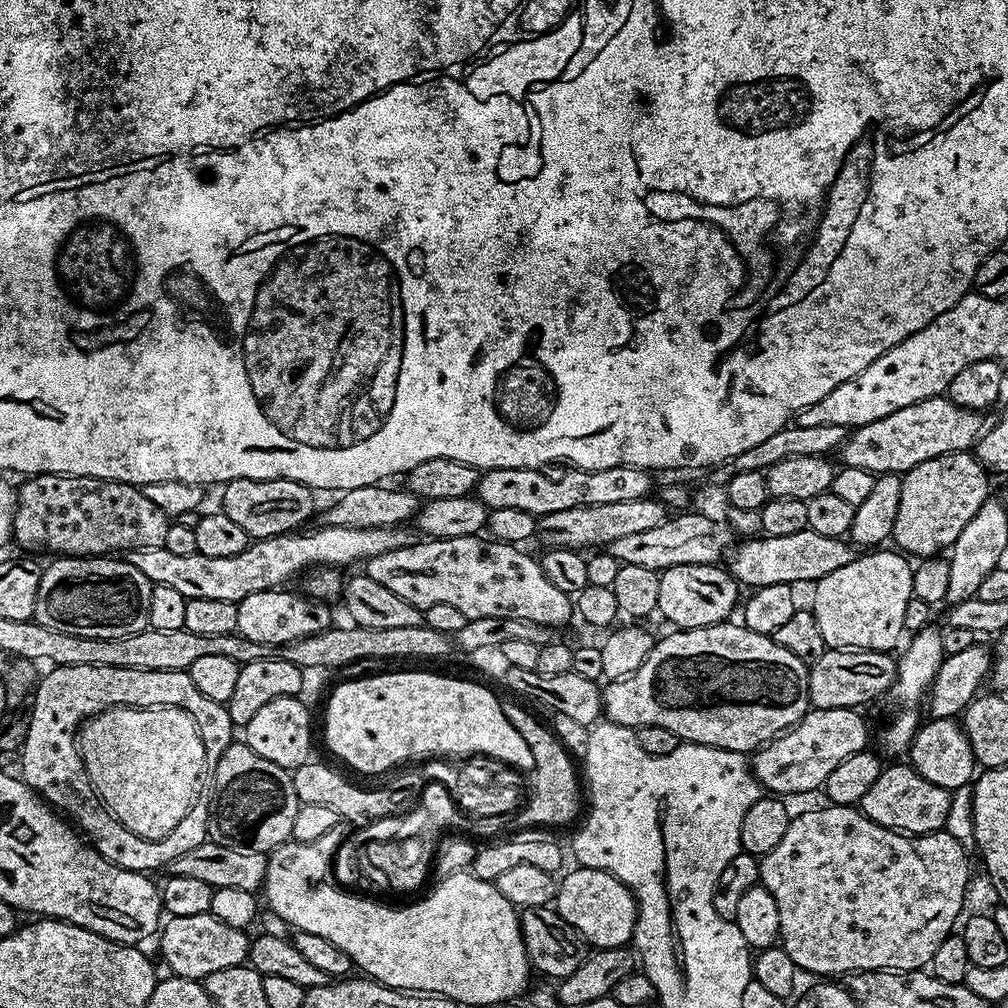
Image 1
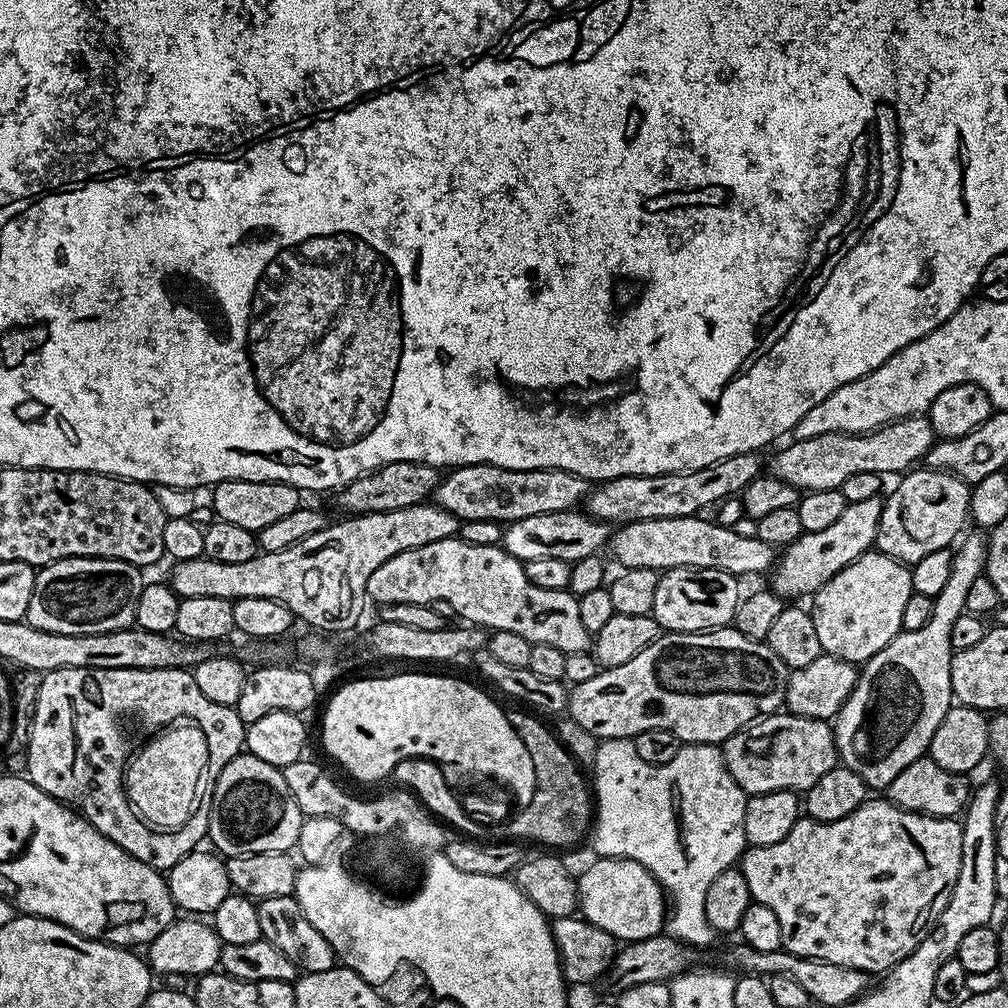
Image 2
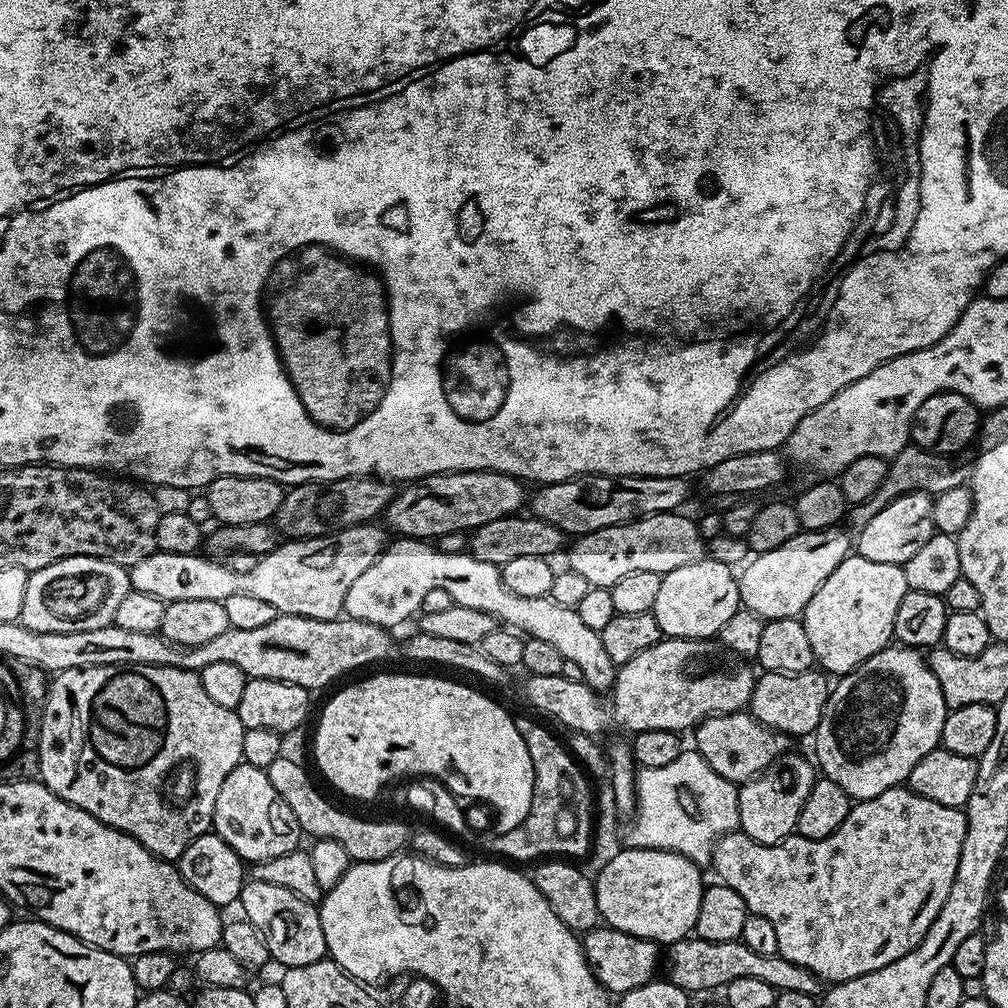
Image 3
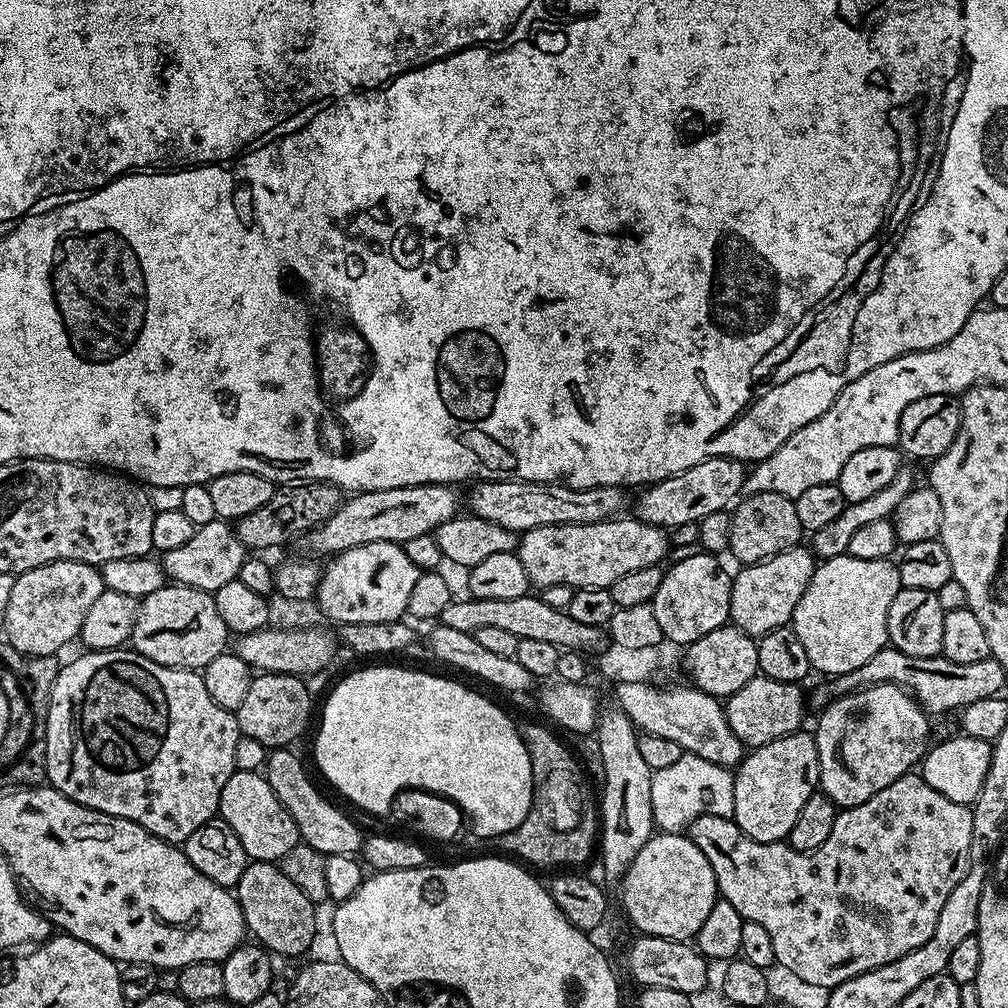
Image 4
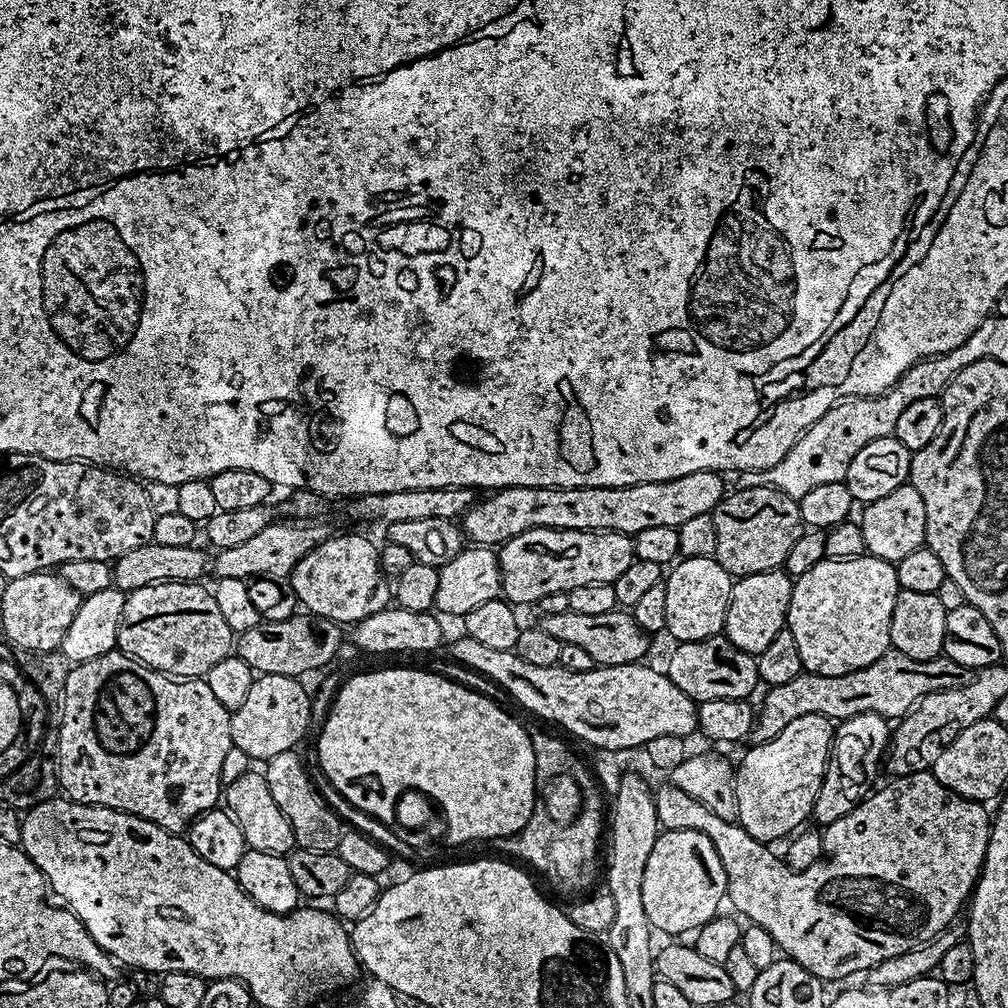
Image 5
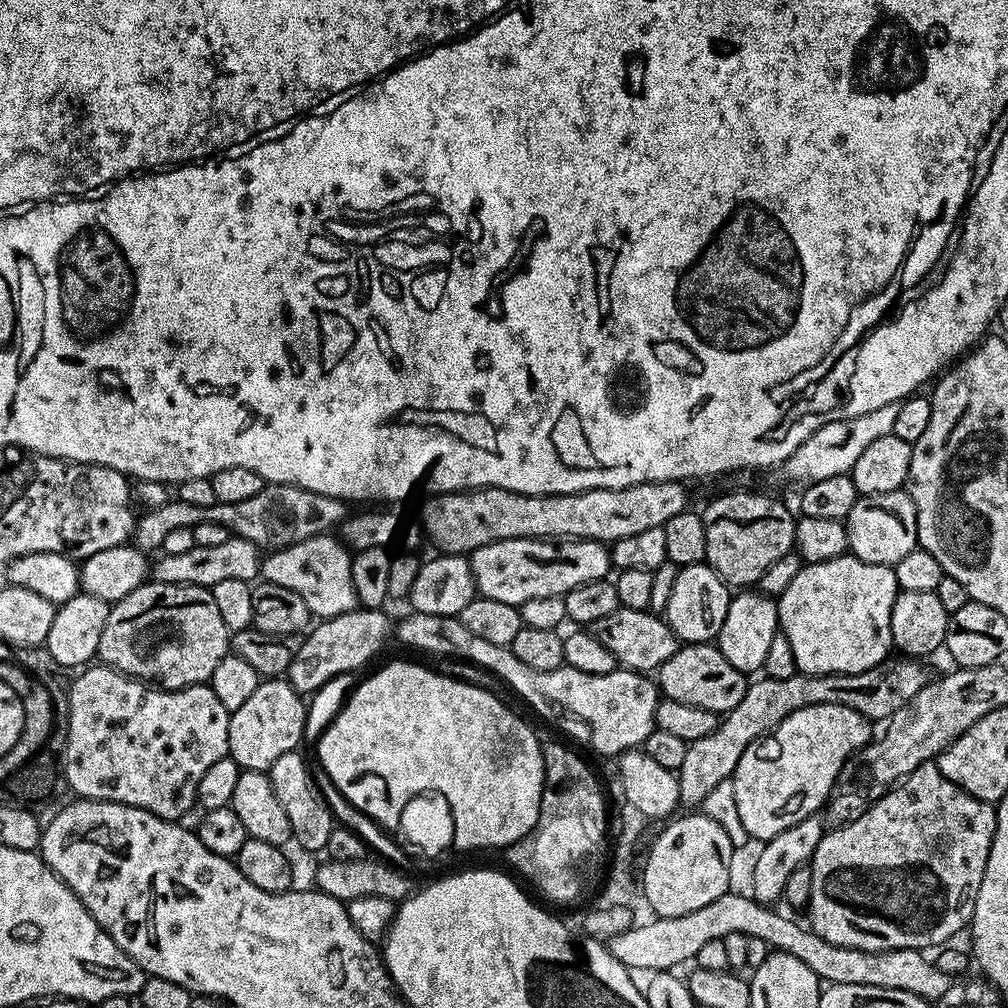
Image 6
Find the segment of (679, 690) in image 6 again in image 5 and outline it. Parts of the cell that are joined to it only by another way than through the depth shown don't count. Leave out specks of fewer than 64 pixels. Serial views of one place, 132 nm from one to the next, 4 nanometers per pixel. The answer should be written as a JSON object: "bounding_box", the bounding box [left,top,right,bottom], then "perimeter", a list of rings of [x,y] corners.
{"bounding_box":[666,634,760,700],"perimeter":[[[723,634],[712,636],[709,640],[686,640],[677,643],[675,647],[666,671],[674,686],[678,686],[678,690],[682,690],[682,694],[686,694],[691,700],[748,700],[751,692],[760,684],[755,656],[738,650]]]}

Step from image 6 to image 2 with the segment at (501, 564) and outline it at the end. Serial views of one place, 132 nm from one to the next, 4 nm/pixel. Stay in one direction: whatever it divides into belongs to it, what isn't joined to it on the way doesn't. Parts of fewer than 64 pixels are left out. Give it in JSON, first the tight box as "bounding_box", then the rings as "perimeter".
{"bounding_box":[610,515,774,578],"perimeter":[[[694,515],[669,520],[635,520],[611,533],[610,549],[624,568],[713,568],[745,578],[767,573],[773,567],[774,549],[754,534],[743,536],[740,530],[722,526],[715,519],[700,519],[704,518]]]}

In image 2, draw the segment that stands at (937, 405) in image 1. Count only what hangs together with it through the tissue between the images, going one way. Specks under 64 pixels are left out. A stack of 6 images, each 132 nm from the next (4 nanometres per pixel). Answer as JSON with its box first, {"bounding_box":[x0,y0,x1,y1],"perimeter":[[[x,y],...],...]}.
{"bounding_box":[770,415,937,493],"perimeter":[[[927,415],[907,416],[904,420],[885,424],[874,432],[831,432],[818,434],[818,438],[793,439],[789,448],[773,454],[770,472],[782,482],[790,482],[790,486],[800,489],[801,493],[840,489],[842,482],[853,474],[903,474],[909,471],[923,461],[924,455],[932,449],[937,439]]]}

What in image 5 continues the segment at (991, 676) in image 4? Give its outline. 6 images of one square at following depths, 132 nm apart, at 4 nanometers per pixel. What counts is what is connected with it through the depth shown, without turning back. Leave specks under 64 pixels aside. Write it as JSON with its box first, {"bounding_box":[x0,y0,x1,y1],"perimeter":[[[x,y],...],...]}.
{"bounding_box":[750,650,973,744],"perimeter":[[[895,650],[884,652],[882,658],[870,666],[862,666],[850,674],[827,676],[803,671],[798,678],[765,691],[760,708],[758,704],[750,740],[752,744],[770,742],[770,738],[778,738],[778,734],[782,734],[782,730],[786,730],[794,718],[802,718],[802,714],[822,714],[828,720],[839,722],[858,714],[877,712],[885,720],[896,722],[911,712],[924,696],[966,686],[973,675],[973,669],[958,666],[958,662],[943,654],[929,660],[919,660]]]}

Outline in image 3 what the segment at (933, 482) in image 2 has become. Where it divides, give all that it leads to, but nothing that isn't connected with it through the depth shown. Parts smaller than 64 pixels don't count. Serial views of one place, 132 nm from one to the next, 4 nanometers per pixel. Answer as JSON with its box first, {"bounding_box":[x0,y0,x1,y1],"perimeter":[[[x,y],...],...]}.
{"bounding_box":[854,492,936,566],"perimeter":[[[911,492],[878,510],[866,526],[862,526],[854,536],[855,555],[870,558],[870,562],[886,562],[903,566],[914,558],[914,553],[926,546],[936,532],[934,510],[932,509],[933,497],[926,492]]]}

